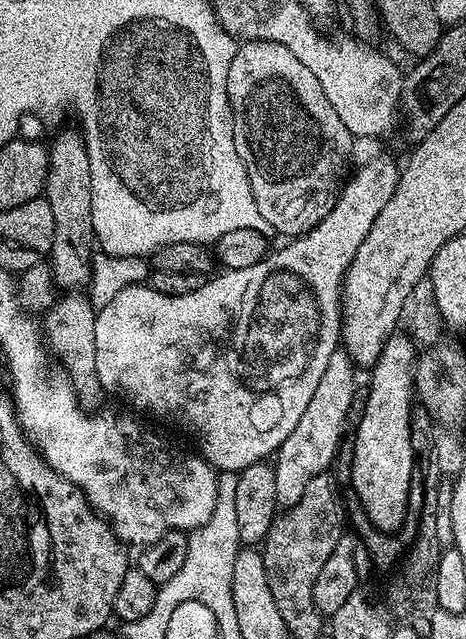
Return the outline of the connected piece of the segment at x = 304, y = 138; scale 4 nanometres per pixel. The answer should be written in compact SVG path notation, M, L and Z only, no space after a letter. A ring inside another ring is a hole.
M254 40L252 42L241 42L236 48L236 56L230 65L230 73L226 77L226 89L228 90L228 103L232 106L232 132L234 133L234 149L238 149L238 157L248 174L250 189L254 193L254 201L258 205L258 213L262 213L264 220L268 222L269 228L274 232L281 231L284 237L299 237L306 231L319 225L330 213L330 209L336 204L338 192L342 187L344 175L344 162L349 162L352 154L353 135L347 131L334 106L326 99L318 78L306 69L298 58L290 53L285 45L276 44L272 40Z

